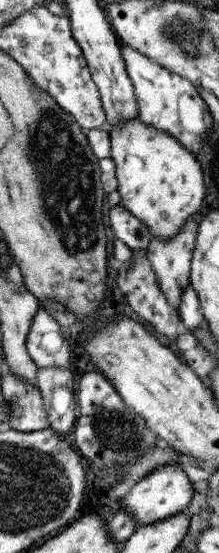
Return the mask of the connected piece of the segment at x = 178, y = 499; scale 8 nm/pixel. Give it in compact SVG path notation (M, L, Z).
M181 465L161 467L135 484L127 496L120 498L119 504L122 508L127 508L126 512L138 522L137 528L170 519L181 514L189 506L193 497L193 488L182 467Z

